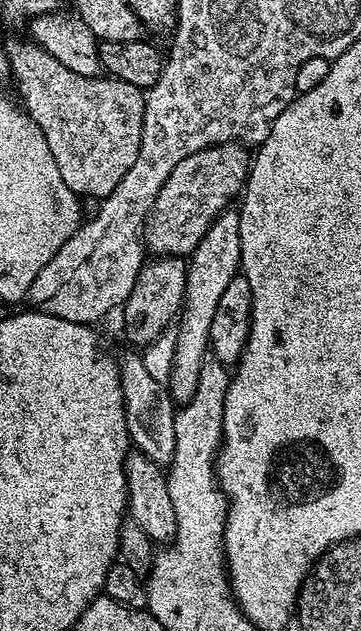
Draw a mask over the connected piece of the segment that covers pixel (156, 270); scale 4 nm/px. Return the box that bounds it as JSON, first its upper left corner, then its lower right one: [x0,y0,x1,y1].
[121,255,187,347]

